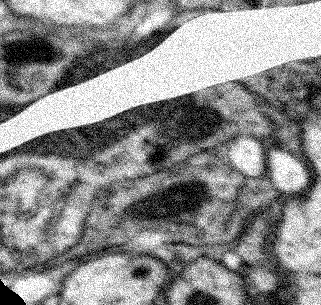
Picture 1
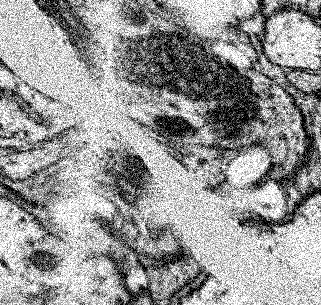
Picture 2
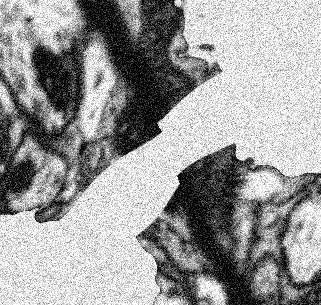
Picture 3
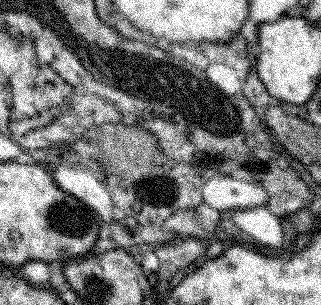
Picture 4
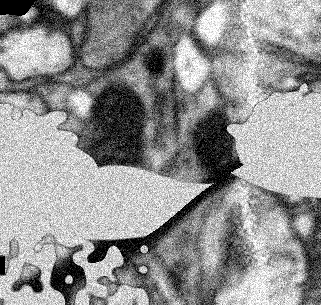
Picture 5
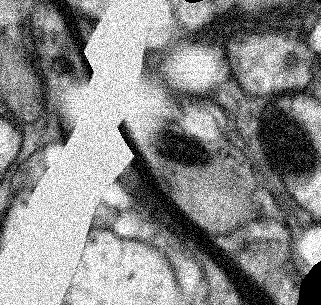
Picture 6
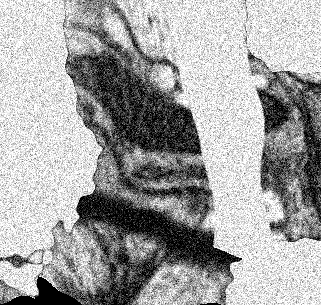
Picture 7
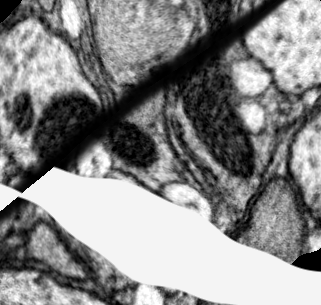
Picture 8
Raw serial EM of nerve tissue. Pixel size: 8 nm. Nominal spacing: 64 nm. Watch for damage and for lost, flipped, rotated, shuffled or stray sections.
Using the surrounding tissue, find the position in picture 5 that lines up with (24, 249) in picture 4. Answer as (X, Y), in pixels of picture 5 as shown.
(284, 244)

